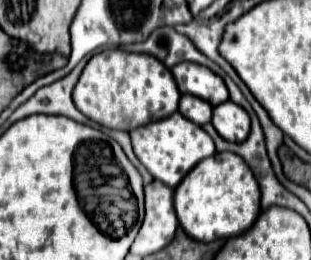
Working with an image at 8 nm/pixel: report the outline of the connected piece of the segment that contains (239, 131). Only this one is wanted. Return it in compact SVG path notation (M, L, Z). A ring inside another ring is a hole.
M228 100L228 102L214 108L212 126L216 128L216 132L224 140L244 142L248 138L248 132L250 132L250 116L242 106Z

